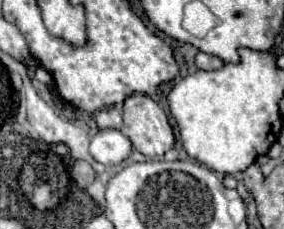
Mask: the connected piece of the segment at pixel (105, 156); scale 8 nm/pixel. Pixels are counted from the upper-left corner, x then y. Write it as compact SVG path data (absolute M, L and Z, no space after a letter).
M101 129L89 145L89 153L103 165L117 165L131 153L131 141L119 129Z

